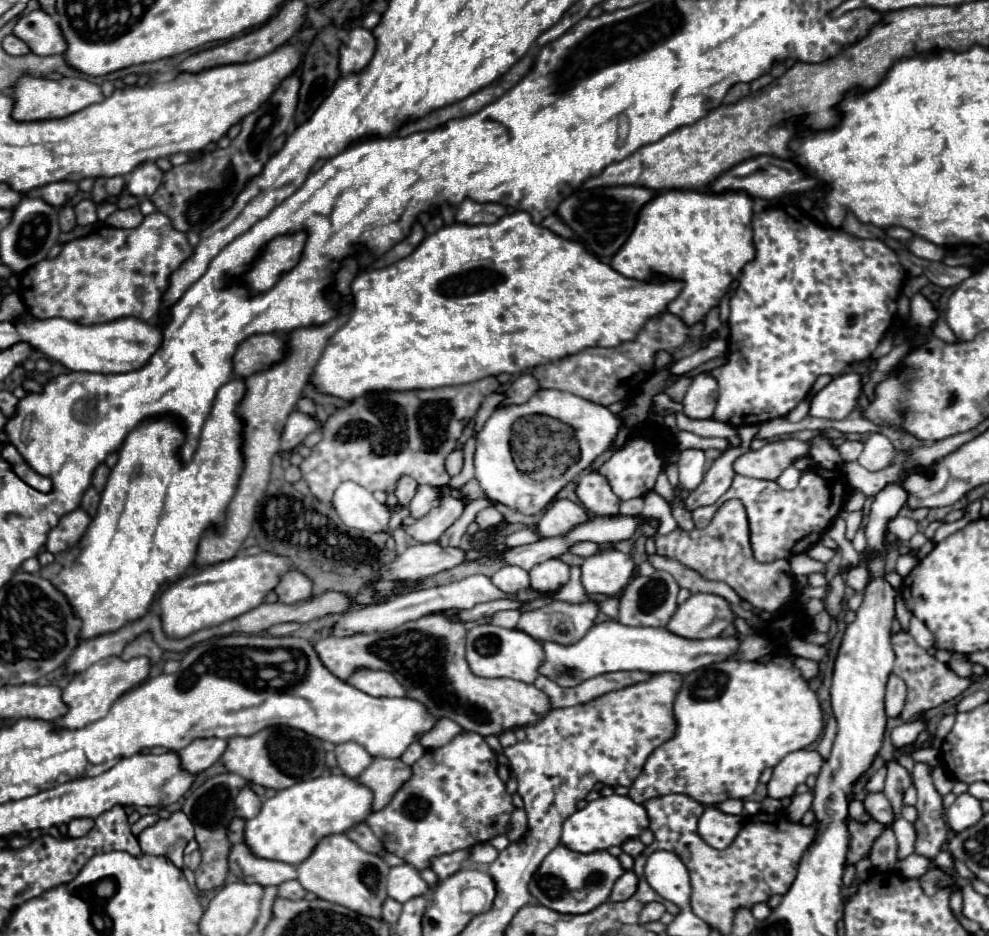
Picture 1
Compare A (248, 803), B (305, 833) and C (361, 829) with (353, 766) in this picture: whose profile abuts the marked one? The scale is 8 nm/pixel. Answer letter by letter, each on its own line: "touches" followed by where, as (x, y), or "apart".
A: apart
B: touches (349, 777)
C: apart

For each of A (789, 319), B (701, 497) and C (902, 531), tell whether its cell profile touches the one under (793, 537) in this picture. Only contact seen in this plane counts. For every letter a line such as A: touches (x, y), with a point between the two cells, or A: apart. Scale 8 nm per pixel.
A: apart
B: touches (717, 499)
C: apart

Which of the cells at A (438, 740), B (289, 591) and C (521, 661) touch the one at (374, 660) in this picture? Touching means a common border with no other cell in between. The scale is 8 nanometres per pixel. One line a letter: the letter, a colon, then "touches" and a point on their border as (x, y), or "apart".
A: touches (452, 721)
B: apart
C: touches (487, 678)

